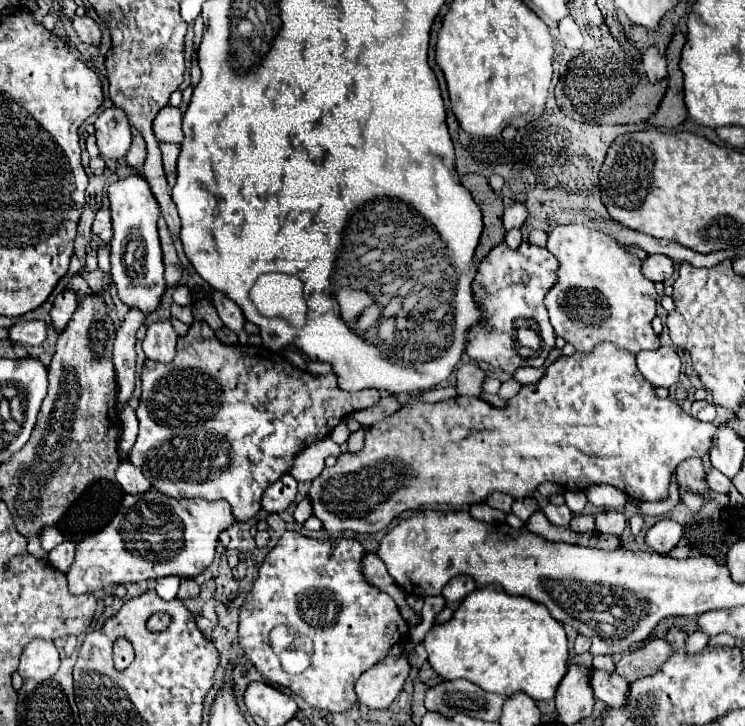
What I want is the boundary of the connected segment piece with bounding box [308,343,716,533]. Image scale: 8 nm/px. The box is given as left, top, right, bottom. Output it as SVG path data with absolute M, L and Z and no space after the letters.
M598 343L590 353L574 353L572 357L562 355L556 363L552 363L546 371L546 375L532 383L532 385L524 385L520 389L520 393L510 401L508 407L504 409L496 409L492 405L488 405L482 399L470 399L470 397L454 397L448 401L440 401L440 403L426 403L426 401L406 401L402 405L400 411L392 413L390 417L374 423L372 427L366 429L364 433L364 449L356 455L350 453L342 453L336 461L334 467L326 467L322 471L322 475L318 475L312 481L310 487L310 503L312 503L312 513L314 517L318 517L322 521L322 527L326 531L354 531L354 533L376 533L382 531L390 525L390 521L400 515L406 509L418 507L418 505L472 505L472 503L480 503L482 499L486 499L492 491L502 491L512 495L514 499L518 497L530 497L536 487L544 481L552 481L558 483L560 487L568 489L568 491L586 491L590 485L596 483L610 483L614 487L618 487L620 491L624 491L630 497L640 497L644 501L660 501L668 495L668 485L670 485L670 475L672 471L678 467L678 463L682 463L688 457L706 457L710 451L710 443L714 437L714 423L704 423L694 419L692 415L684 413L678 403L674 403L672 399L660 399L654 393L654 387L650 383L646 383L646 379L642 379L640 371L636 369L636 359L634 353L618 349L612 343Z

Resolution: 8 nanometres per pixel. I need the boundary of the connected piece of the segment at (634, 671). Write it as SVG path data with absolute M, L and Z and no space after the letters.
M652 639L630 653L624 653L616 663L616 673L622 675L628 683L652 675L662 667L662 663L670 657L670 645L664 639Z

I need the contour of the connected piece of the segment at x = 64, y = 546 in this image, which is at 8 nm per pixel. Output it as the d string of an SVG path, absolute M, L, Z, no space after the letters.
M64 541L60 543L58 547L54 547L50 553L48 553L48 561L62 573L68 571L68 567L72 565L74 561L74 543L70 541Z

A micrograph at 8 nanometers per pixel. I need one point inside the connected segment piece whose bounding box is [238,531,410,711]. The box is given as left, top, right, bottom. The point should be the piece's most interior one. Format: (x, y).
(317, 587)

